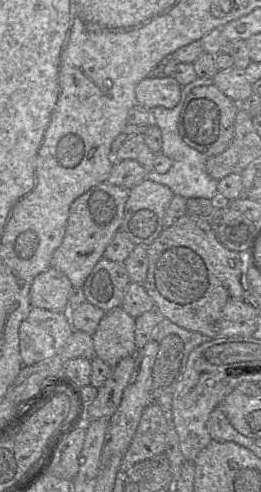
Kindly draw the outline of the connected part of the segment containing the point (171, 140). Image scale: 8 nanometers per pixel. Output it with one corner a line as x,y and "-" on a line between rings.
196,78
194,81
185,85
181,89
181,100
173,108
156,107
151,110
152,123
157,125
162,132
161,153
172,161
172,166
168,172
160,174
155,170
148,172
147,179
168,186
174,195
185,198
206,198
216,201
219,197
217,190
218,181
213,179
206,172
206,162
208,157
203,153
188,146
181,138
178,130
178,120
180,113
185,105
186,97
197,86
213,85
211,78

